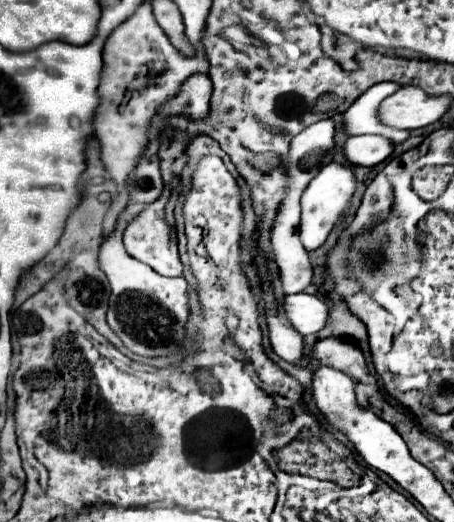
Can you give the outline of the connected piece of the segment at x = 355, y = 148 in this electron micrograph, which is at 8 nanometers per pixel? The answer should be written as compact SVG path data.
M351 136L345 142L345 156L353 166L375 166L387 160L395 150L395 142L381 136Z

